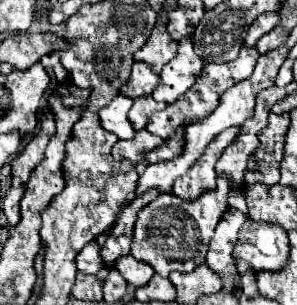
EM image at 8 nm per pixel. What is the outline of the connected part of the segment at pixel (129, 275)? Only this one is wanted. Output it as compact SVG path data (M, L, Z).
M131 254L119 258L119 262L115 264L115 268L121 270L123 278L125 278L129 284L133 284L135 288L147 284L147 282L151 280L151 276L155 274L155 272L151 270L151 266L147 266L147 264L143 264L143 262L135 260Z

